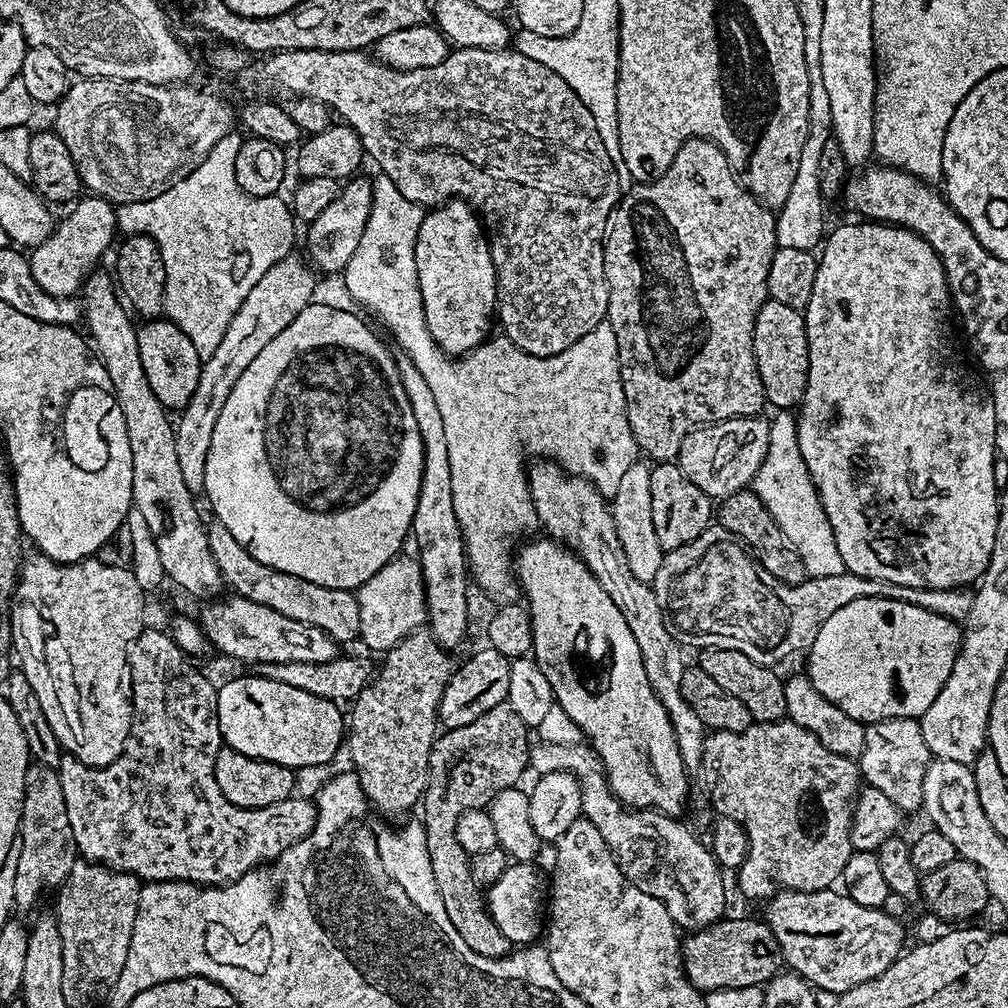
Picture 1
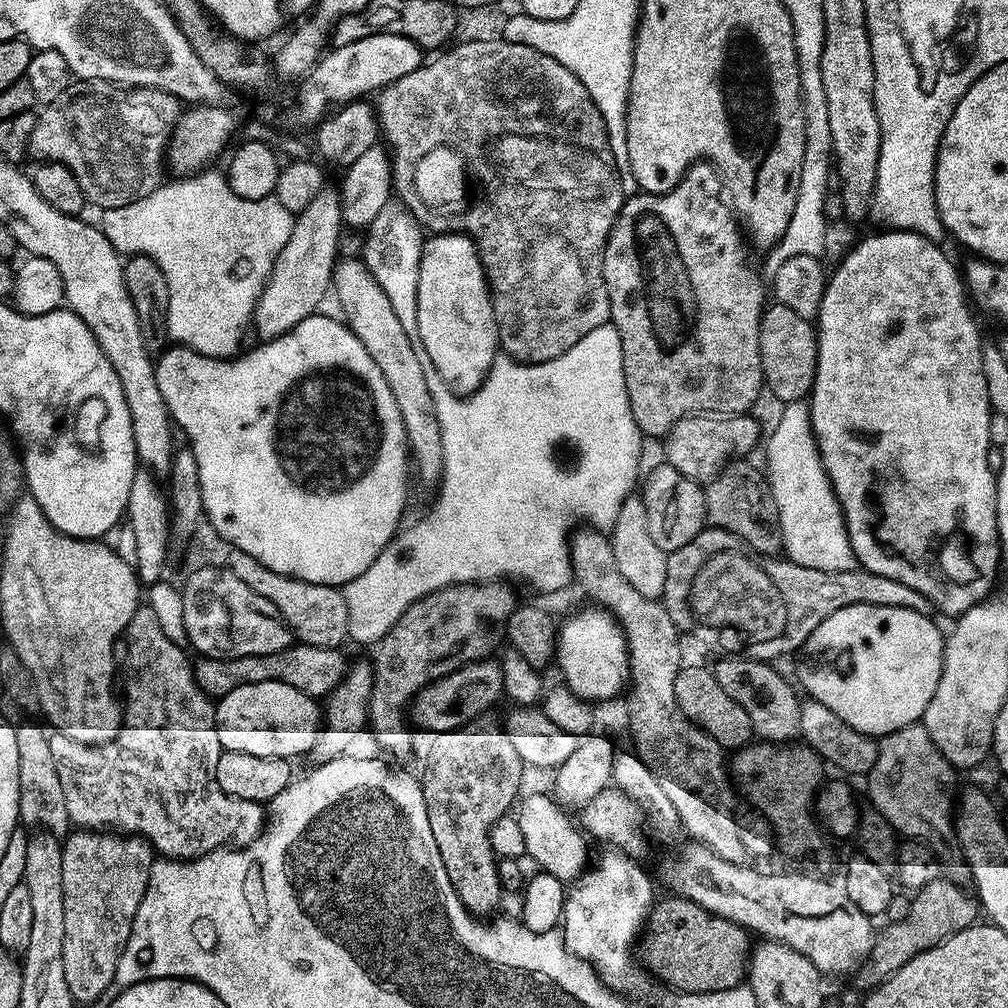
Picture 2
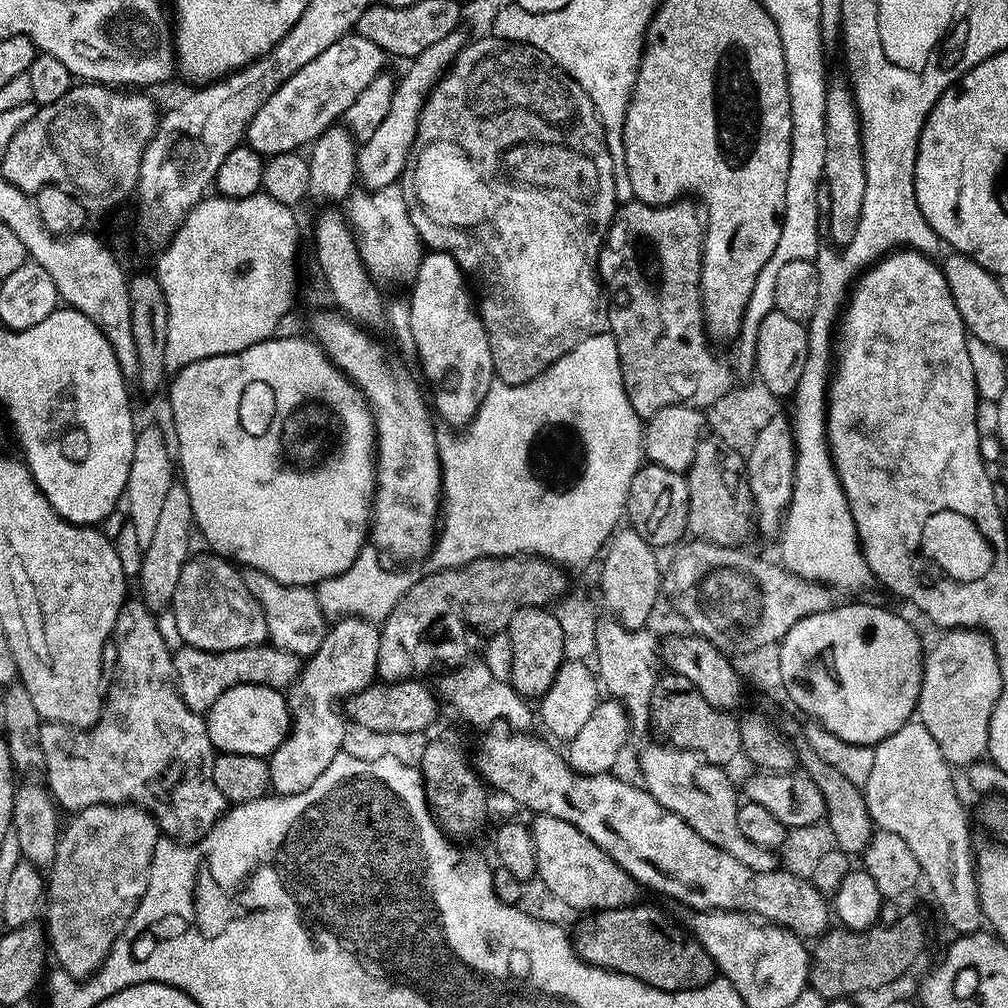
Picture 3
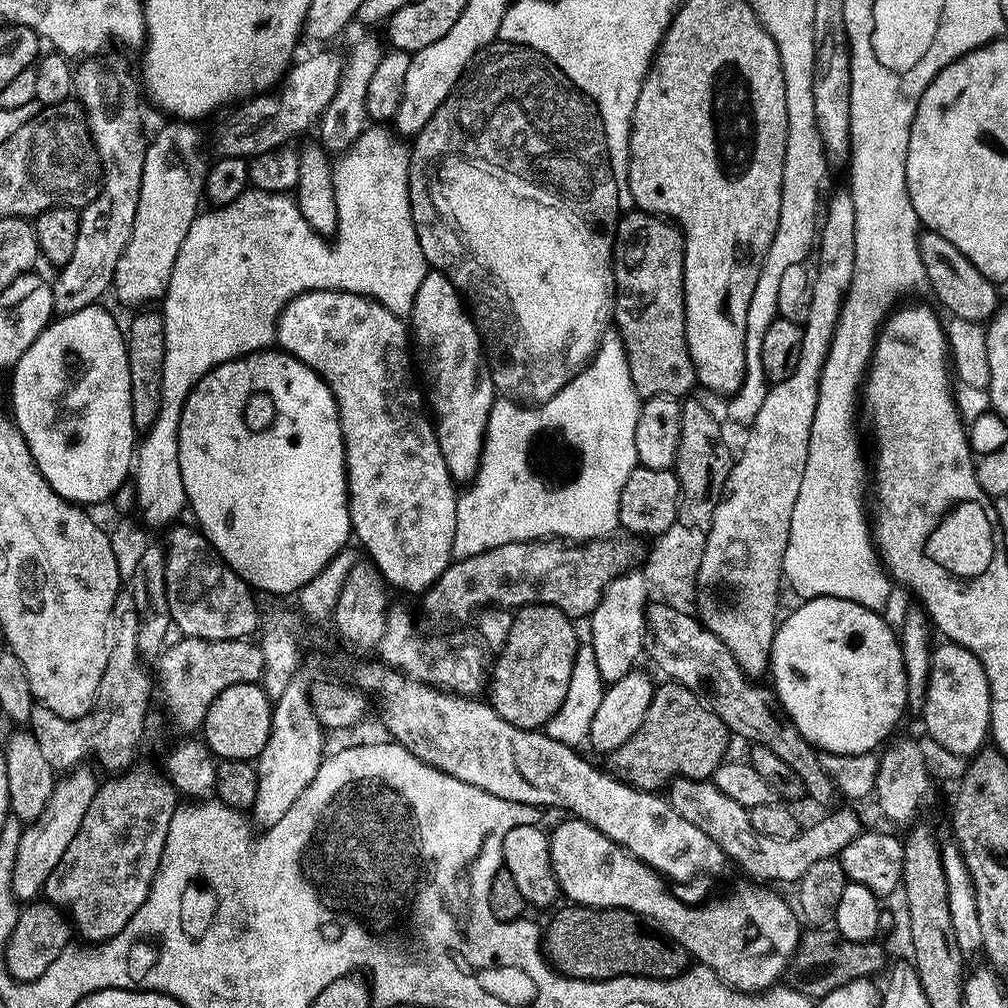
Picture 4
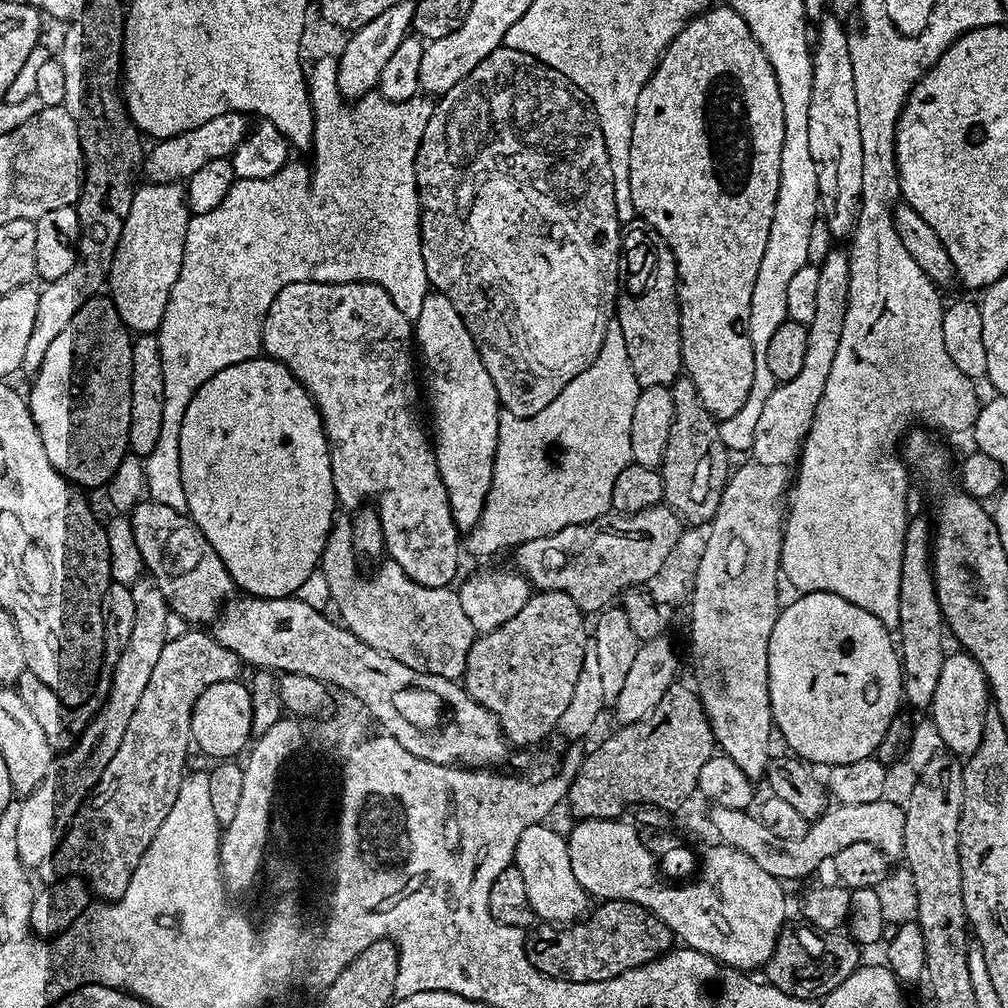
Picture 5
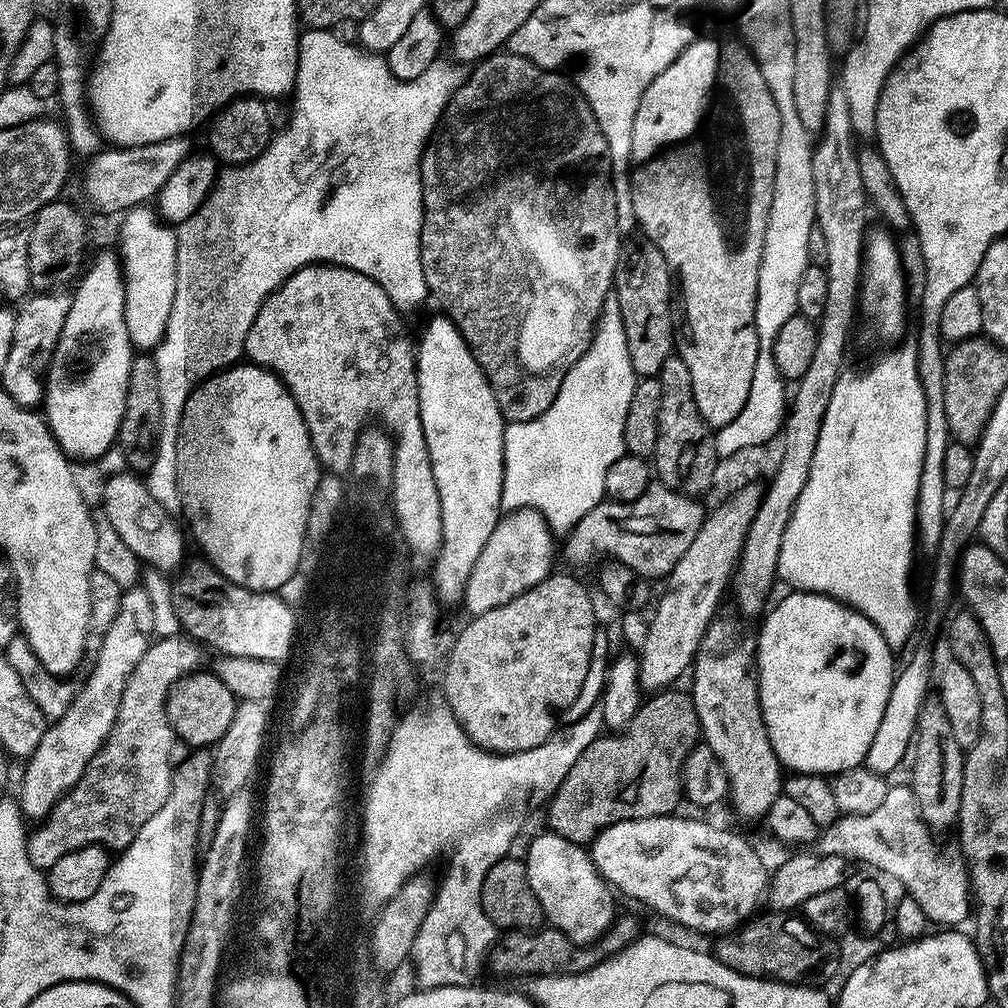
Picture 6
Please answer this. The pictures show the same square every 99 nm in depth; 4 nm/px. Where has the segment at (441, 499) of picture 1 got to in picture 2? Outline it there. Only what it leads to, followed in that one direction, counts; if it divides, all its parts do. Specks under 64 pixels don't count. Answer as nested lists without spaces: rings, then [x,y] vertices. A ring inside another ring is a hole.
[[[341,259],[331,277],[331,291],[336,292],[336,304],[341,312],[339,315],[348,329],[360,339],[362,346],[366,346],[366,350],[378,362],[384,375],[383,383],[388,384],[389,390],[396,395],[396,404],[400,407],[401,418],[404,419],[403,435],[410,449],[410,460],[414,465],[415,475],[417,472],[426,487],[435,489],[444,478],[444,446],[434,391],[432,392],[431,386],[428,385],[429,369],[409,329],[402,326],[390,298],[386,298],[386,290],[378,286],[374,274],[364,265],[363,259]]]

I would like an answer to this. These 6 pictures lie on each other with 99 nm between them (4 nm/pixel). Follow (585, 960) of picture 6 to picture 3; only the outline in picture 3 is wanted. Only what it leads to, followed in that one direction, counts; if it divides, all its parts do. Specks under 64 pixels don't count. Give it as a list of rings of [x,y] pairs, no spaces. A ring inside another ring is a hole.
[[[643,902],[635,906],[623,908],[606,908],[595,913],[596,920],[589,924],[581,923],[580,933],[574,936],[576,955],[592,964],[595,968],[606,968],[610,972],[620,972],[624,976],[634,976],[652,988],[661,988],[663,992],[681,992],[691,988],[706,986],[717,975],[716,963],[706,954],[706,950],[683,927],[672,924],[668,928],[668,920],[660,908],[651,908]]]

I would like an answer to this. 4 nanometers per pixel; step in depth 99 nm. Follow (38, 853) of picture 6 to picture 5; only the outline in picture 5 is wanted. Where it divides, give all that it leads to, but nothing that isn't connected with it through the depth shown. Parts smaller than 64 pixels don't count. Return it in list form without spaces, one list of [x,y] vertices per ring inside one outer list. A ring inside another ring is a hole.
[[[190,630],[186,634],[182,634],[182,638],[174,638],[165,644],[162,655],[159,656],[158,663],[154,666],[154,674],[150,674],[150,682],[146,682],[146,690],[142,690],[142,699],[138,701],[138,706],[134,706],[134,715],[130,718],[130,726],[126,726],[126,738],[122,738],[122,746],[118,746],[118,754],[114,754],[114,758],[110,758],[110,766],[106,766],[106,770],[102,770],[102,778],[98,778],[98,782],[92,788],[88,799],[76,811],[76,816],[72,819],[71,824],[68,825],[58,850],[44,865],[42,869],[43,875],[52,876],[53,881],[62,880],[65,876],[83,876],[88,882],[89,889],[97,897],[103,898],[108,902],[119,900],[123,896],[126,886],[142,858],[142,854],[150,846],[154,834],[158,834],[158,826],[162,826],[162,822],[166,819],[166,814],[170,814],[170,809],[174,807],[174,798],[178,798],[178,786],[183,782],[186,775],[184,759],[188,756],[188,744],[190,748],[190,741],[192,740],[192,711],[196,705],[196,699],[203,694],[206,688],[214,686],[218,682],[240,680],[242,676],[240,668],[242,669],[242,662],[238,658],[238,654],[234,654],[234,650],[228,650],[226,646],[219,644],[211,634],[204,630]]]

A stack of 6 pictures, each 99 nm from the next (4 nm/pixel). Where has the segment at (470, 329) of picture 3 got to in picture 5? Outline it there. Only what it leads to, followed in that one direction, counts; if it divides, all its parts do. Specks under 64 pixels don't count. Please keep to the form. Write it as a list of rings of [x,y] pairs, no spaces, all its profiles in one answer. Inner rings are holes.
[[[429,291],[426,302],[422,302],[422,314],[414,321],[414,340],[428,375],[426,396],[432,399],[430,424],[434,429],[438,474],[446,486],[457,529],[470,530],[478,522],[490,490],[502,411],[500,399],[490,374],[486,374],[474,338],[450,298]]]

